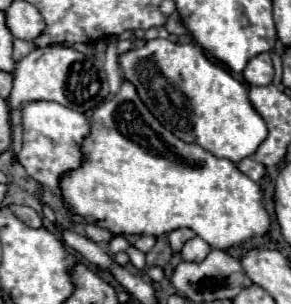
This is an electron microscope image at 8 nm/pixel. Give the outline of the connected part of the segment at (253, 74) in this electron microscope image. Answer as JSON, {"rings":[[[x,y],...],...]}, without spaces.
{"rings":[[[260,53],[256,57],[252,57],[244,69],[244,81],[250,87],[256,85],[270,85],[274,79],[274,67],[272,67],[272,59],[270,53]]]}

